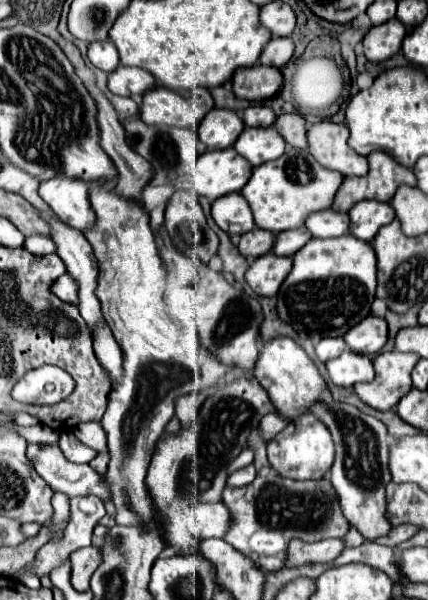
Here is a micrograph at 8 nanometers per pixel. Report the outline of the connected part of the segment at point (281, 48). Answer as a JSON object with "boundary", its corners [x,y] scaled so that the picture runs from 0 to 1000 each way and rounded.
{"boundary":[[[636,62],[607,92],[607,105],[654,115],[678,102],[682,88],[687,88],[687,72],[678,62]]]}

